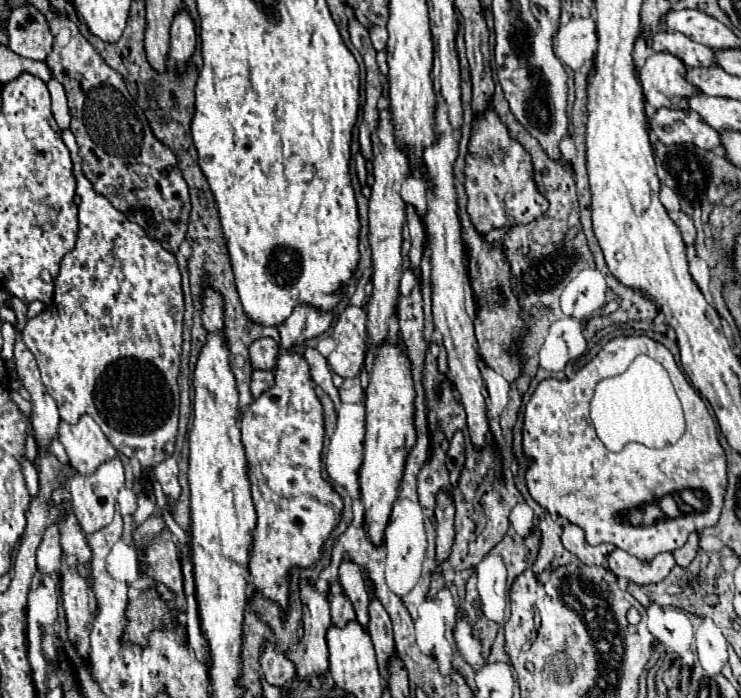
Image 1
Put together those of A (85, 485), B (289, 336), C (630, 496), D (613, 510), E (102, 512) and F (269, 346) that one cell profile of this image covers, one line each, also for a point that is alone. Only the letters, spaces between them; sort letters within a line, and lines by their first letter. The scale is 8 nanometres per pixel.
A E
B
C D
F

